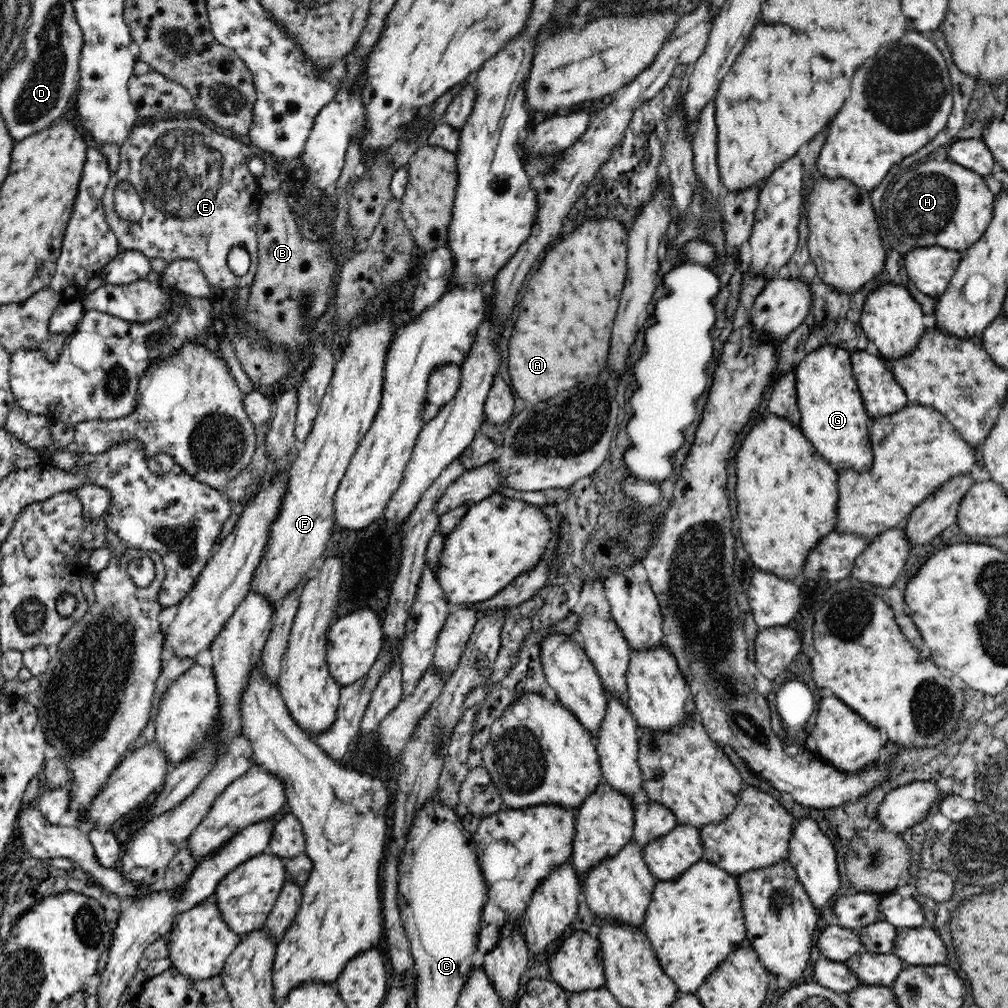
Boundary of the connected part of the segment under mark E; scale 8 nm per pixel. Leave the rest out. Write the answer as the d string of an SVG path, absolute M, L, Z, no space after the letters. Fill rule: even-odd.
M198 115L193 116L179 116L174 118L159 119L158 121L144 121L135 125L132 129L131 135L127 140L127 143L119 148L120 165L118 166L117 172L109 178L109 183L107 184L104 196L103 196L103 207L105 210L106 221L110 225L110 228L114 231L116 238L118 239L118 244L123 249L132 249L142 252L148 258L162 258L166 262L171 263L178 259L195 260L202 269L202 272L206 275L207 281L212 286L218 286L222 290L230 290L231 288L244 287L247 288L253 283L257 264L259 261L258 256L258 235L257 235L257 224L260 220L260 205L263 199L263 192L260 187L256 184L256 176L253 176L248 169L248 162L254 158L252 150L248 148L245 143L239 142L236 139L232 139L228 136L216 133L211 128L212 124ZM120 180L127 180L130 184L134 185L134 188L138 191L140 198L143 202L143 207L145 208L145 214L142 216L140 221L130 222L124 221L124 218L120 217L116 213L115 204L113 201L113 192L115 186L120 183ZM234 246L242 246L251 258L250 269L244 276L236 276L228 266L227 256L231 248Z

